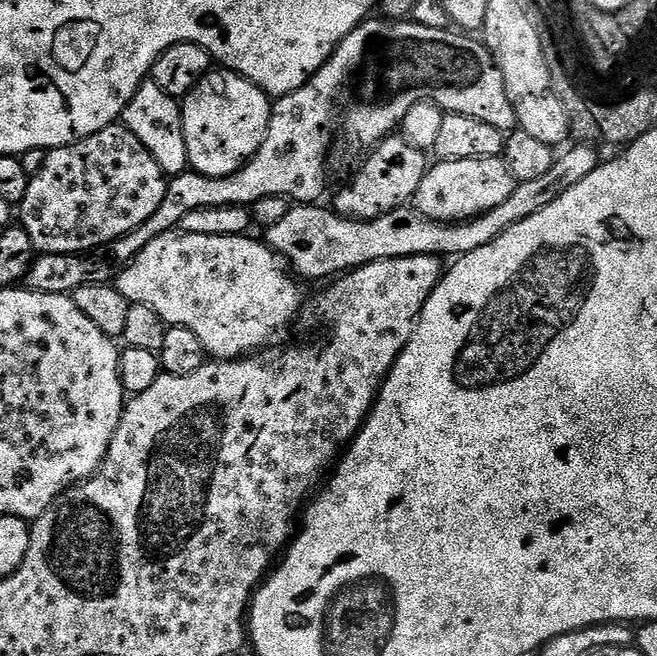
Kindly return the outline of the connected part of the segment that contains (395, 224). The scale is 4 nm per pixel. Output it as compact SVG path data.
M580 142L575 146L577 148L572 148L569 152L561 151L554 166L550 166L545 176L517 184L514 194L510 194L510 198L506 198L502 206L494 206L494 210L486 210L482 215L473 216L470 220L442 224L439 220L426 218L412 206L390 210L390 214L382 214L382 218L373 220L347 220L331 207L320 208L324 206L301 204L289 207L286 218L282 218L278 226L267 229L266 243L279 256L284 257L297 277L305 281L327 281L345 272L351 272L353 268L361 268L370 262L382 262L390 258L459 258L474 250L482 250L482 246L490 246L490 242L494 242L494 238L502 238L502 234L506 234L510 226L518 226L518 222L526 222L530 214L546 210L546 206L562 198L562 194L566 194L570 186L578 186L578 182L582 182L586 174L600 167L602 156L592 149L591 143Z

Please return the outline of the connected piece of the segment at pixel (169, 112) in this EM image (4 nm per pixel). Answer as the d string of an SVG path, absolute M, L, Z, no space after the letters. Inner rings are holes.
M151 78L144 81L144 85L130 98L122 117L124 127L154 154L154 162L162 166L165 176L181 176L189 171L188 151L186 150L186 134L184 133L184 114L182 104L177 97L166 94L162 86L158 86Z

